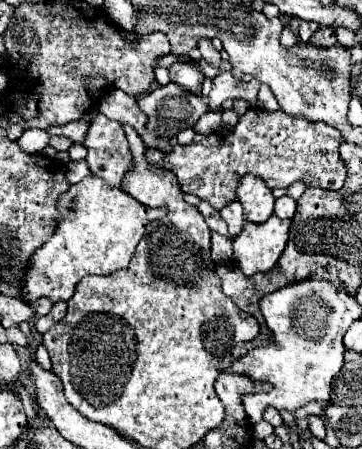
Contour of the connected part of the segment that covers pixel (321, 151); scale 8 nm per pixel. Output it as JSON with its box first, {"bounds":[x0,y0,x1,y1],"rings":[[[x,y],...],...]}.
{"bounds":[146,108,346,210],"rings":[[[250,108],[234,128],[222,128],[208,138],[196,134],[188,146],[174,144],[170,152],[146,148],[146,160],[172,170],[182,192],[194,194],[220,210],[236,198],[236,186],[244,174],[258,174],[270,188],[288,188],[292,182],[302,180],[310,188],[340,190],[346,178],[338,154],[340,144],[340,132],[328,124],[292,118],[282,110],[258,112],[258,108]]]}

